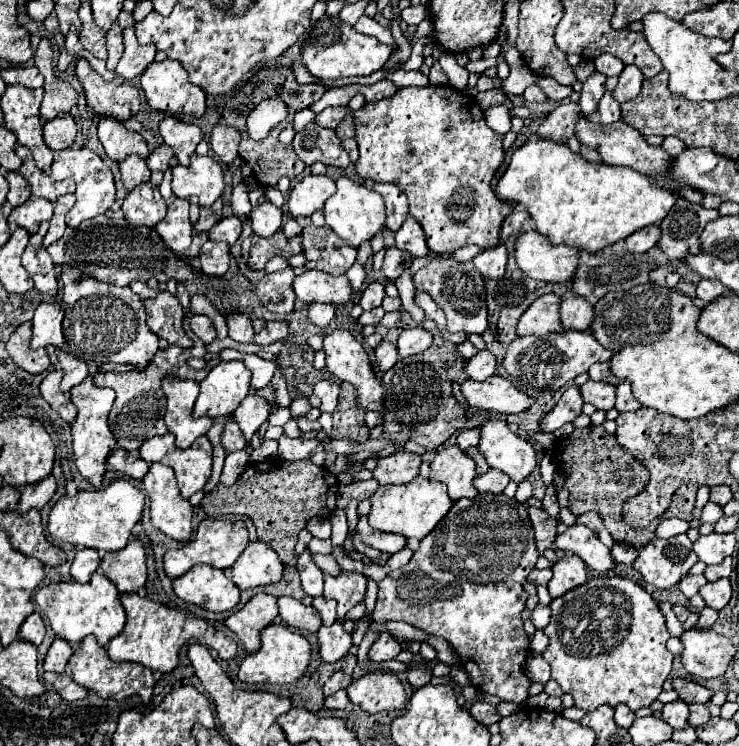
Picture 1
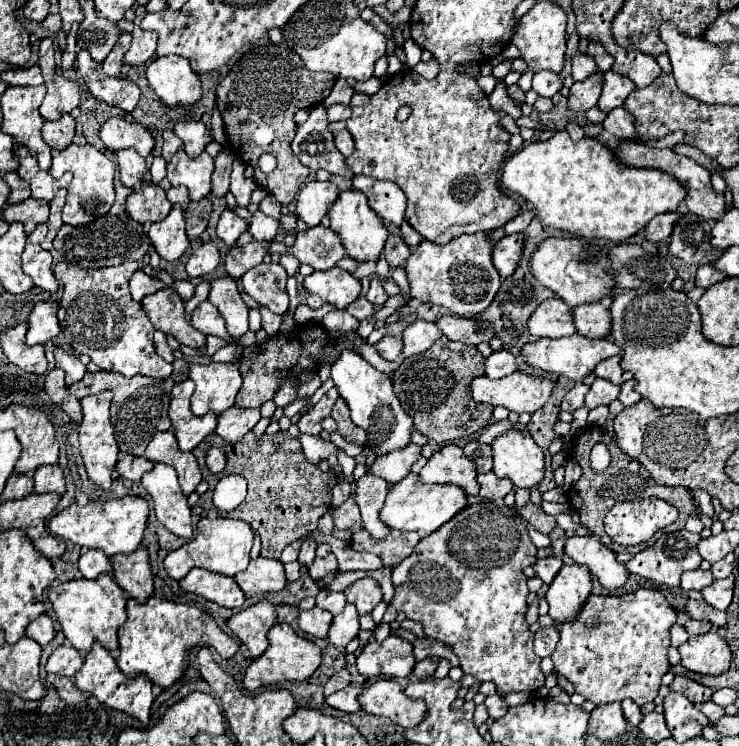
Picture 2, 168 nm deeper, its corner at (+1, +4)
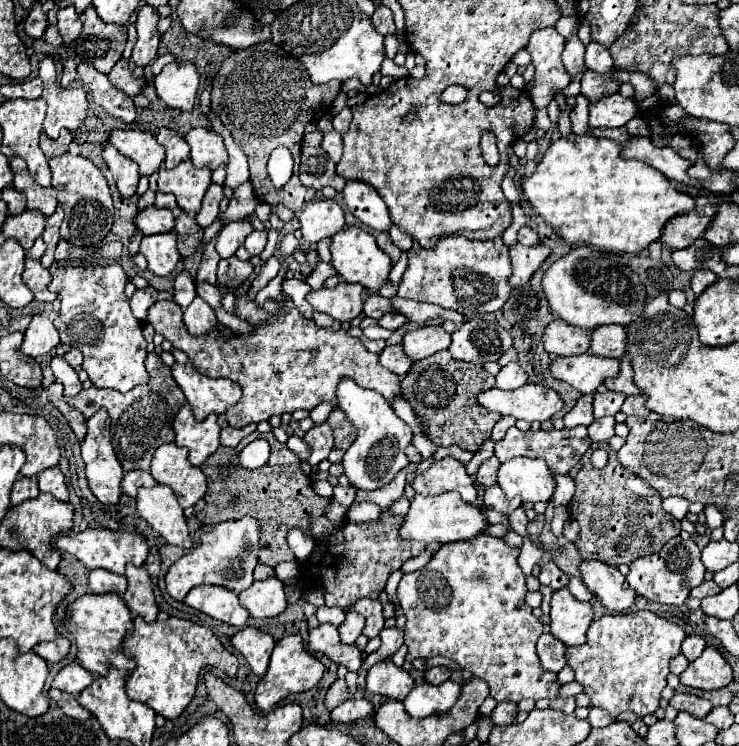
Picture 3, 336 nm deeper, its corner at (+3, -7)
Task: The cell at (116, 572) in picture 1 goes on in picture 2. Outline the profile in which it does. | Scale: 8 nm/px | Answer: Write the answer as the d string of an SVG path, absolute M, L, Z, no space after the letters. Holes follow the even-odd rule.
M140 546L132 554L112 556L110 560L114 566L112 576L120 584L120 588L130 598L138 598L138 602L144 604L154 592L152 572L150 572L150 564L148 564L148 550L144 546Z

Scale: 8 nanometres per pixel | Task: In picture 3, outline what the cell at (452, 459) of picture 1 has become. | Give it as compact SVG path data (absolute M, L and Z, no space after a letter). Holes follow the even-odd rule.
M452 457L432 463L424 473L416 475L412 487L420 495L438 495L446 491L458 491L466 503L478 499L474 479L466 473L466 467Z

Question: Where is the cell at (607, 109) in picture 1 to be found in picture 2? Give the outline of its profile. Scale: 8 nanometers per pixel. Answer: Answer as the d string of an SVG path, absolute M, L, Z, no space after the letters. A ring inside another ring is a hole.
M614 108L612 112L608 112L602 126L604 126L604 130L612 132L620 140L640 140L636 134L636 128L634 128L634 118L624 108Z

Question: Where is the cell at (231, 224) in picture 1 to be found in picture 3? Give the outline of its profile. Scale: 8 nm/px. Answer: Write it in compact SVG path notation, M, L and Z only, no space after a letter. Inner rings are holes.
M244 219L228 223L220 231L220 235L216 239L216 251L218 251L218 255L220 257L232 257L236 253L236 249L240 245L244 245L244 239L246 239L246 235L250 231L252 231L252 225L248 221L244 221Z

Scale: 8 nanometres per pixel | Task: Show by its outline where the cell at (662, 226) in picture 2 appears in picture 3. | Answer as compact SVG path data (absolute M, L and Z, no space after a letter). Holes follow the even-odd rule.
M698 197L694 211L686 211L686 215L676 215L674 219L670 219L670 223L666 223L666 227L662 227L660 243L670 249L688 247L698 237L702 237L714 213L716 213L714 199Z

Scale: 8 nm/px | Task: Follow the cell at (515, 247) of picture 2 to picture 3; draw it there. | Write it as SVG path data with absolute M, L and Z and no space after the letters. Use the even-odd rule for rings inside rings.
M516 245L510 249L512 259L512 275L510 275L510 287L518 289L528 283L532 273L540 267L540 263L550 255L550 249L546 245L538 247L524 247Z

